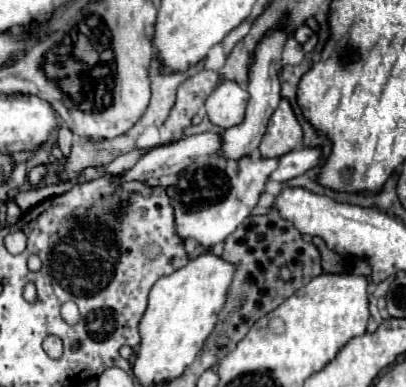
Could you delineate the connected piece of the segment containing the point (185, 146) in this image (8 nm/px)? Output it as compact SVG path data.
M205 132L205 134L197 134L197 136L185 136L181 140L175 140L171 144L165 144L165 146L157 146L149 152L145 152L137 162L135 166L131 166L129 170L121 172L115 176L117 182L149 182L152 185L162 186L167 190L177 180L177 172L181 172L185 166L189 166L195 158L201 158L201 156L215 156L219 152L219 134L215 132Z

